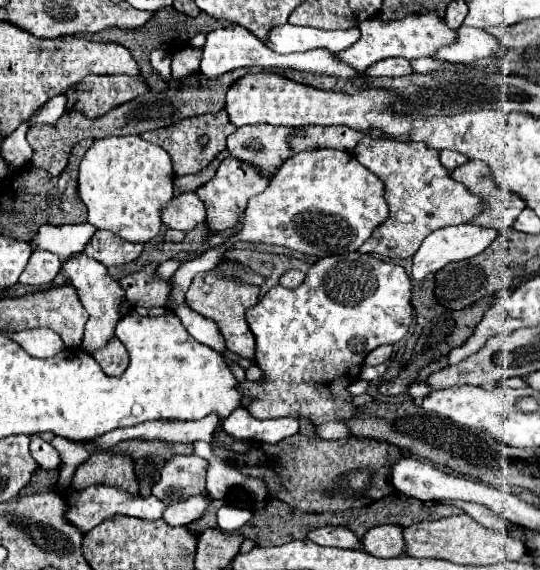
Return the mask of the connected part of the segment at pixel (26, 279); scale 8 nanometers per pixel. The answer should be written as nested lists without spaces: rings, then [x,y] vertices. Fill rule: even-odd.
[[[36,249],[26,265],[26,269],[20,275],[20,283],[22,285],[34,285],[34,287],[44,287],[48,283],[52,283],[52,279],[56,277],[56,273],[60,271],[62,263],[60,259],[50,253],[50,251],[40,251]]]

